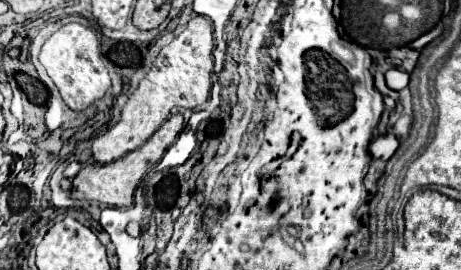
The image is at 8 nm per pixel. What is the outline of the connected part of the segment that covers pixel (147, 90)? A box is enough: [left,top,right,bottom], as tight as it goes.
[92,16,214,164]

